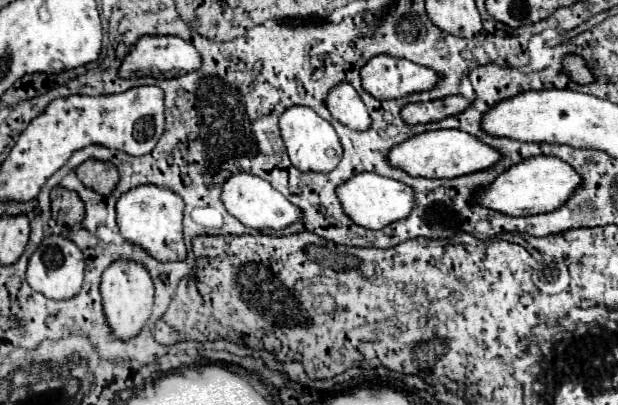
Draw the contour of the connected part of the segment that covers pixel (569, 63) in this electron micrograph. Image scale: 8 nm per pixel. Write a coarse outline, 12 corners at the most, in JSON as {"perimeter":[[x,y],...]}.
{"perimeter":[[566,55],[562,71],[574,83],[596,81],[580,55]]}

